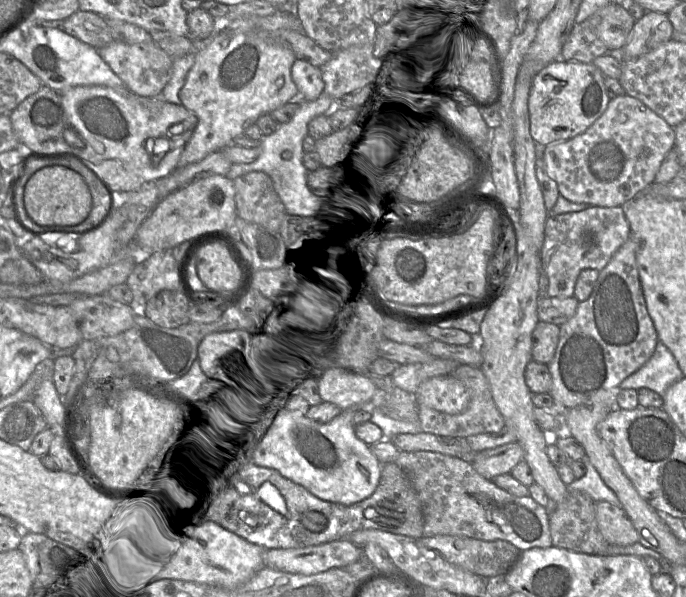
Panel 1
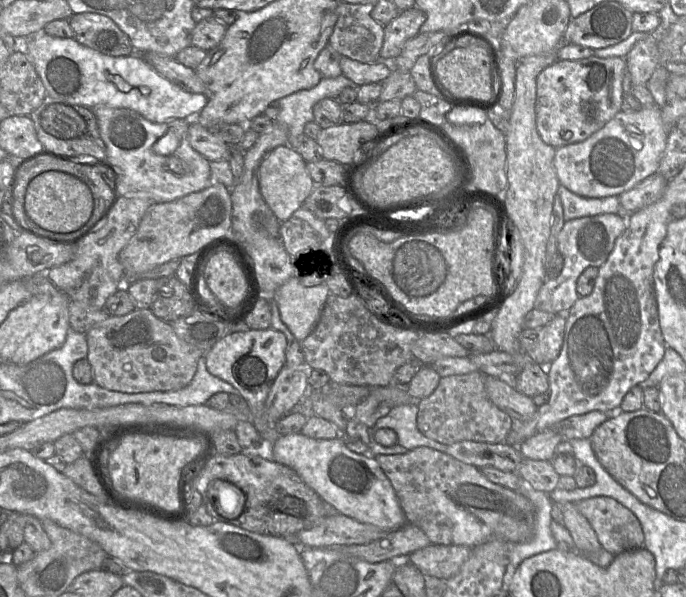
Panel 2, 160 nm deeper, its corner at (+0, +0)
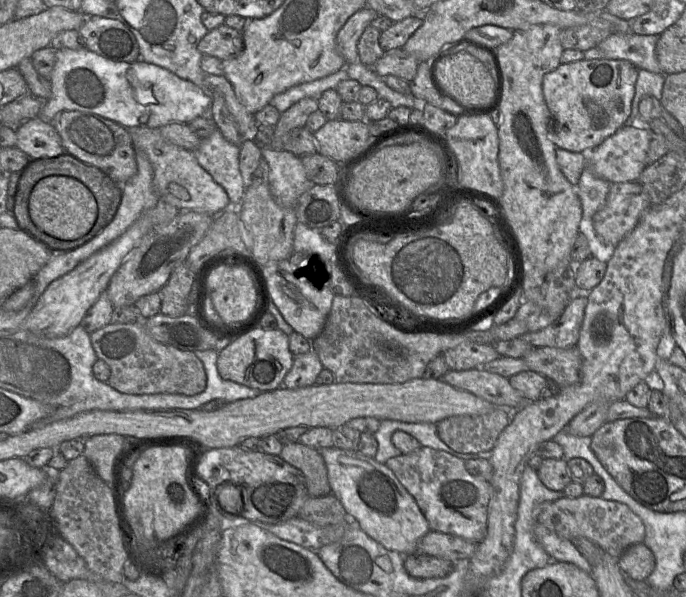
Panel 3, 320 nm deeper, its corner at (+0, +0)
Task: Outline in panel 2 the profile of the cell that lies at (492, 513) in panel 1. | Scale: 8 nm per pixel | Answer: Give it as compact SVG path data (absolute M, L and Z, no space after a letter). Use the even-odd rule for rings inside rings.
M428 447L375 458L391 482L408 523L421 529L433 544L476 547L491 540L517 544L528 541L534 533L535 510L528 498L519 491L489 481L473 465Z

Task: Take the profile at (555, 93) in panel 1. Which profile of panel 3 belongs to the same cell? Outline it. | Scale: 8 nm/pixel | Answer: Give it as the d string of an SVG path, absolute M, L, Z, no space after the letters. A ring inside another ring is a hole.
M594 59L561 63L543 77L542 90L551 113L548 137L557 148L590 152L616 133L632 111L639 69L627 60Z

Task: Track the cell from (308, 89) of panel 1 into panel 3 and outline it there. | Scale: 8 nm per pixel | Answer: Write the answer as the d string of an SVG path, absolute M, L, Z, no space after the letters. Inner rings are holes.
M365 7L353 14L337 34L337 46L346 64L359 62L357 45L364 30L378 14L369 7Z

